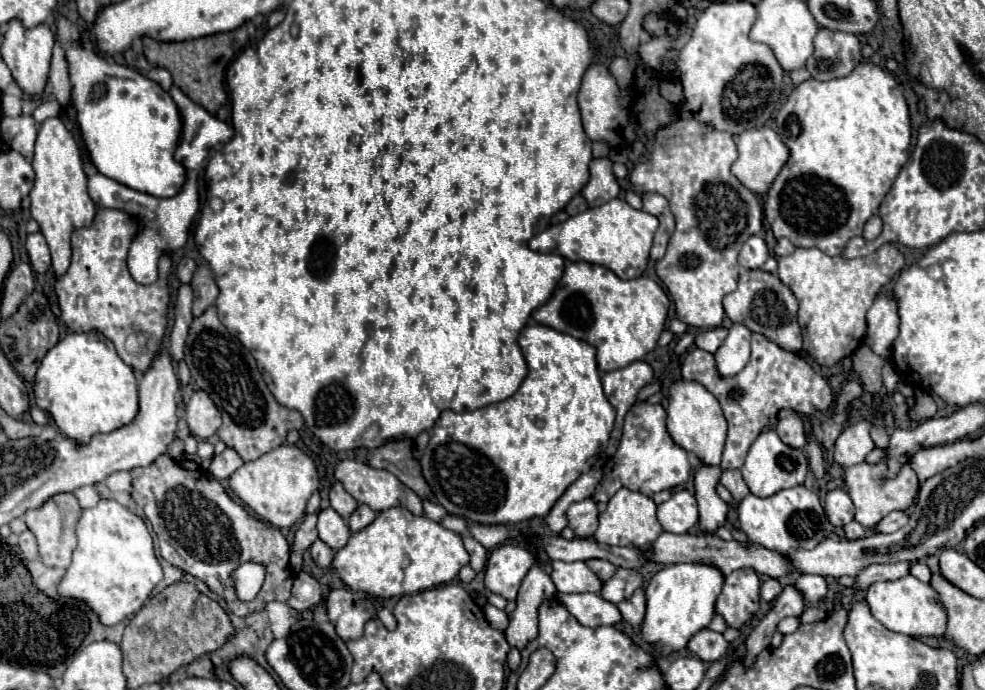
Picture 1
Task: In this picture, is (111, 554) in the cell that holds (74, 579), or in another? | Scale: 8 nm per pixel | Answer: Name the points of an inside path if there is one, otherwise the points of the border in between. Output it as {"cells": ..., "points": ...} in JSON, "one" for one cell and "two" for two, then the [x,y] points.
{"cells":"one","points":[[89,562]]}

